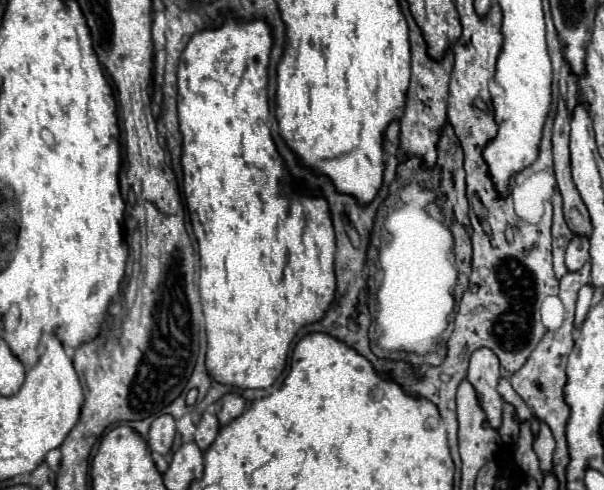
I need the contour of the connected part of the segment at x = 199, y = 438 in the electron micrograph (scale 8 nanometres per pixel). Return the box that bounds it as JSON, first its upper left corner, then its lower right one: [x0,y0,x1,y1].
[194,412,220,450]

